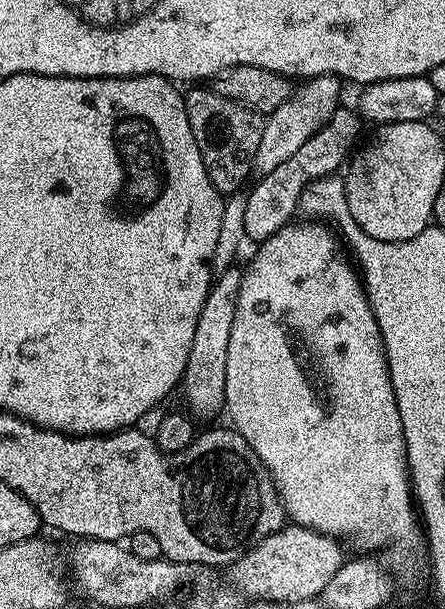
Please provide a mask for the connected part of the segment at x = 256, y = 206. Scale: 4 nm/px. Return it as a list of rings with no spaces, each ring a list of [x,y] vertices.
[[[346,105],[339,106],[328,122],[319,131],[312,133],[312,137],[308,137],[304,145],[300,145],[298,152],[288,157],[288,161],[276,165],[272,173],[261,176],[257,180],[259,183],[251,190],[249,188],[247,194],[244,216],[246,239],[250,241],[255,239],[255,244],[260,245],[268,237],[284,229],[286,224],[299,214],[298,202],[306,186],[313,179],[335,174],[351,158],[355,150],[354,142],[357,141],[362,127],[364,128],[364,123],[357,110],[349,111]]]

